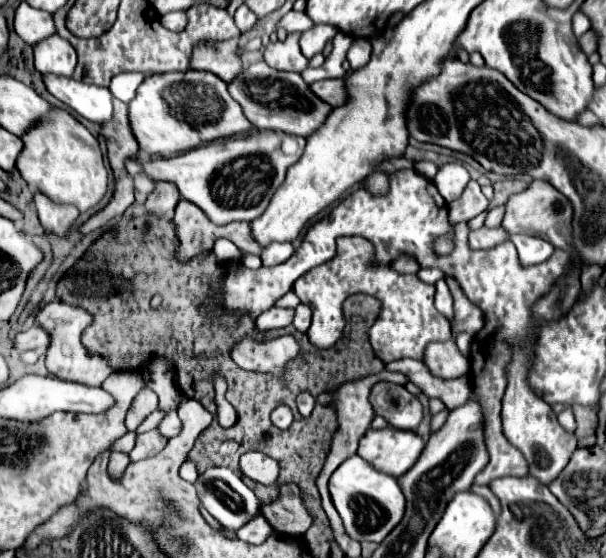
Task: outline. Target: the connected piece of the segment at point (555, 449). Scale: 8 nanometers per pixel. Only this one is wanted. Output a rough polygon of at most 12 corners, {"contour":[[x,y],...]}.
{"contour":[[518,342],[502,400],[504,436],[550,484],[576,450],[552,406],[524,382]]}

